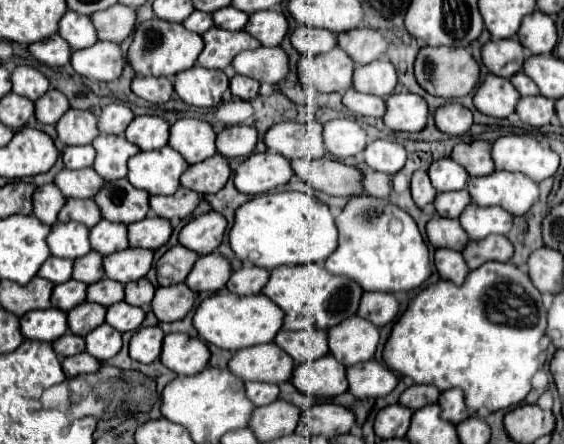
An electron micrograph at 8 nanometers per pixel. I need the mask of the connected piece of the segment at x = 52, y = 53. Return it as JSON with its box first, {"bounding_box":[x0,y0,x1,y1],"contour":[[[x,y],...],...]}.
{"bounding_box":[29,34,71,68],"contour":[[[53,34],[47,40],[29,44],[29,52],[39,62],[43,62],[47,66],[55,66],[55,68],[65,66],[71,58],[71,48],[67,46],[67,42],[63,42],[63,38],[59,38],[59,34]]]}

